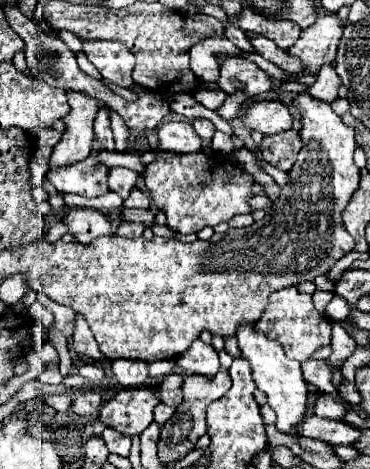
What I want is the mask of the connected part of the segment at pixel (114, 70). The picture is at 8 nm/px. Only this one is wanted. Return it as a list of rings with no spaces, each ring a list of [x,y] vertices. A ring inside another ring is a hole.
[[[106,40],[84,42],[82,50],[88,56],[88,60],[98,68],[102,78],[124,88],[130,88],[134,84],[132,70],[136,58],[122,42],[106,42]]]

